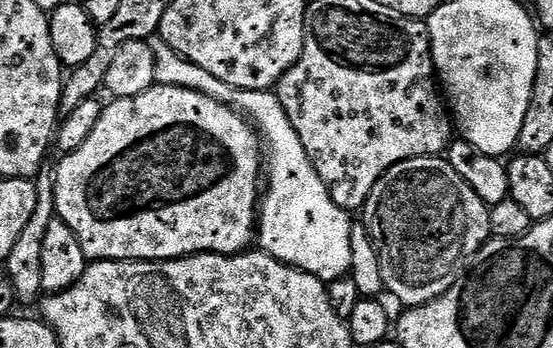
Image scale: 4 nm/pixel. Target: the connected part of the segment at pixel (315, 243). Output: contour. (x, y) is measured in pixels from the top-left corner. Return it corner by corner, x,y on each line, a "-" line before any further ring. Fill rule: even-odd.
157,38
152,45
158,84
176,84
179,88
202,92
221,104
236,108
252,121
263,137
267,149
269,193
266,196
264,193
259,206
260,251
326,282
349,275
354,221
350,213
335,206
311,158
307,158
307,150
303,150
303,142
299,142
299,134
295,134
295,126
291,126
291,118
287,118
287,110
283,110
283,102
279,102
276,91
252,92
227,86
227,82
219,82
215,74
207,74
203,66
195,66
195,62
171,50
167,42

